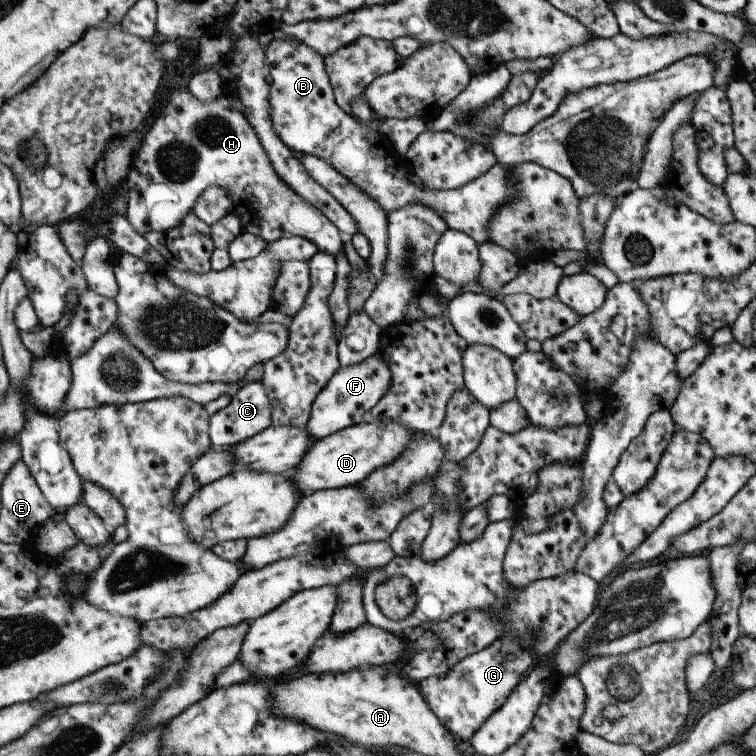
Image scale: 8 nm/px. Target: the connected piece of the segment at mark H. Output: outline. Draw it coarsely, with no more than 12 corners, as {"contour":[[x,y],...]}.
{"contour":[[166,90],[124,179],[139,236],[179,226],[201,192],[241,230],[344,252],[275,176],[226,92]]}

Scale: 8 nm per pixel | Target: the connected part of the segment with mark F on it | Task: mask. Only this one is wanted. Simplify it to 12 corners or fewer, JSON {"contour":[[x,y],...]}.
{"contour":[[377,353],[340,366],[311,404],[323,439],[364,422],[391,376]]}

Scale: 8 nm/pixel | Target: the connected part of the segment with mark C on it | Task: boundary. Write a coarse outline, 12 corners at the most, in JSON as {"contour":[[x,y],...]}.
{"contour":[[259,380],[243,384],[208,416],[215,449],[231,448],[270,425]]}

